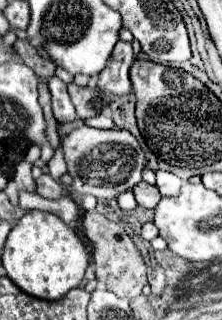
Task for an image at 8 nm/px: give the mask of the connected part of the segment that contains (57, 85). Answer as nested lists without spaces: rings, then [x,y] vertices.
[[[53,77],[49,81],[49,91],[51,91],[51,97],[53,97],[53,115],[55,115],[57,123],[69,123],[69,121],[73,121],[77,115],[75,115],[73,103],[69,99],[67,85],[61,83],[57,77]]]

